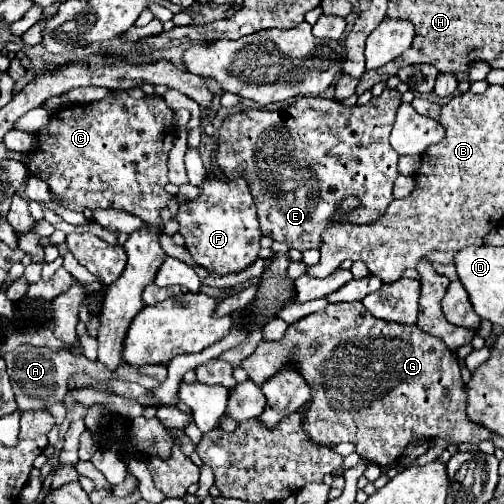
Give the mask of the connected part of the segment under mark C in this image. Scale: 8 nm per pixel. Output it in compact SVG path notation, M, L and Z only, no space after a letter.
M140 87L120 91L116 101L94 101L82 105L70 105L52 113L50 123L38 131L40 149L28 155L26 167L30 175L48 183L50 191L62 197L72 211L82 209L122 209L138 215L150 227L160 227L160 207L166 207L170 195L164 191L168 183L166 159L174 143L176 125L172 121L174 111L166 107L160 95L146 95Z

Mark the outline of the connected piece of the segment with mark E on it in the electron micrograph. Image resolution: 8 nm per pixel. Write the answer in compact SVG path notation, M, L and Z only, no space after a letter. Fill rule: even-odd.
M384 89L382 95L372 97L366 105L352 107L324 97L300 97L296 103L280 111L242 107L234 115L228 115L220 125L216 161L226 177L228 173L242 173L246 179L258 207L262 235L302 253L308 249L320 249L322 233L332 225L334 217L342 217L354 225L374 223L384 215L394 199L392 185L398 177L398 153L390 147L388 135L400 103L400 93L396 89ZM350 195L358 197L360 205L348 215L340 215L340 203Z

